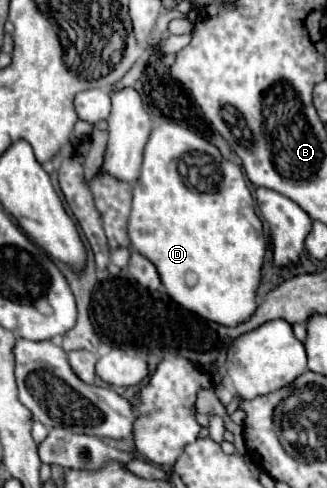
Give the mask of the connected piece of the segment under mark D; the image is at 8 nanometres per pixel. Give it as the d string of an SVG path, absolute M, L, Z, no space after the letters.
M177 123L155 127L143 151L141 175L133 183L133 209L127 223L131 245L153 261L169 297L181 307L227 327L253 315L267 245L243 171L233 161L223 159L215 145Z

